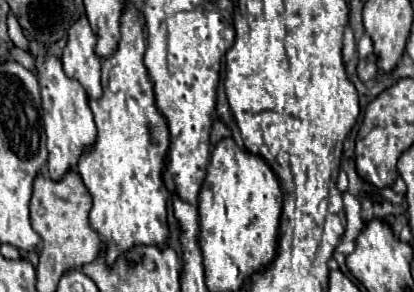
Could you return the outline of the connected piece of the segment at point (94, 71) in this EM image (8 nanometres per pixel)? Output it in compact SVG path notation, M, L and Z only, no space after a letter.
M80 16L72 22L68 28L68 42L62 52L62 64L64 72L70 78L76 78L84 88L88 96L102 96L100 80L100 56L94 52L96 36L86 20L86 16Z

